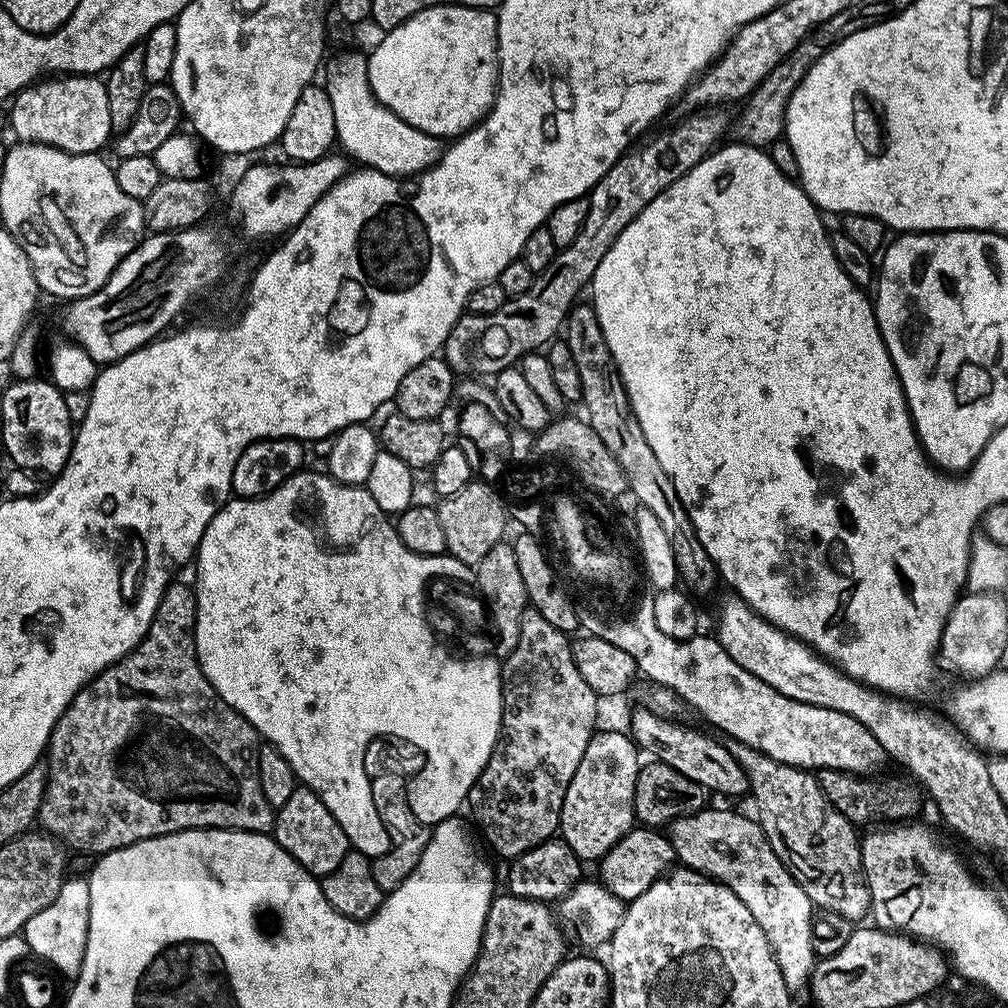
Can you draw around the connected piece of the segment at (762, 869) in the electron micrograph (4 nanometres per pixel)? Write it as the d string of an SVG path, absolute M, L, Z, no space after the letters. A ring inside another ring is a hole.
M705 806L699 812L676 817L670 825L670 839L676 859L683 867L712 877L746 902L746 910L754 914L754 922L762 926L770 942L788 991L793 994L799 994L803 988L805 991L818 959L810 942L814 907L806 891L771 849L756 820L751 815L739 816L724 808Z

